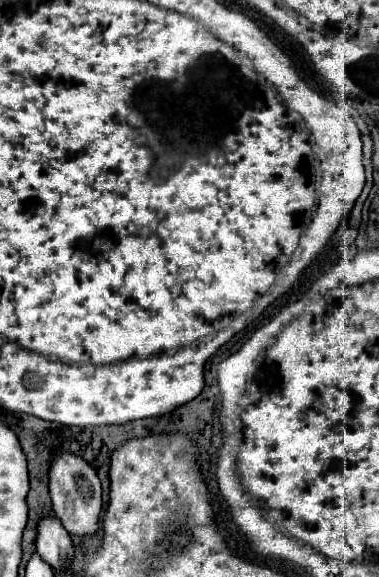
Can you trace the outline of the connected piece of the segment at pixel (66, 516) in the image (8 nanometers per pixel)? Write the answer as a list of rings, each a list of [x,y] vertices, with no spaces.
[[[58,452],[52,456],[48,478],[50,478],[52,508],[56,516],[62,520],[64,528],[70,534],[80,534],[80,536],[97,532],[102,513],[102,485],[95,469],[78,454]]]

